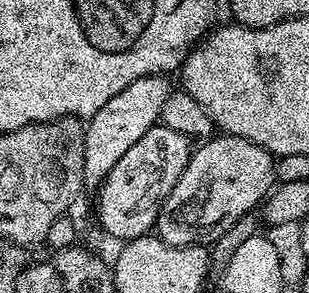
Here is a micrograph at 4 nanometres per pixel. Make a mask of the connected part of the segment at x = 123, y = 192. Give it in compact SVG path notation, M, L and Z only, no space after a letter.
M160 122L149 128L147 134L111 166L111 174L107 174L101 187L96 189L97 220L102 230L117 242L146 235L156 225L161 204L167 194L171 194L175 182L179 182L179 174L183 174L190 155L189 137Z

